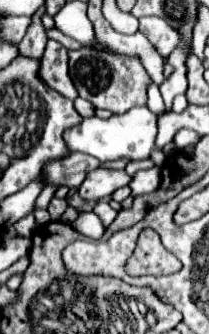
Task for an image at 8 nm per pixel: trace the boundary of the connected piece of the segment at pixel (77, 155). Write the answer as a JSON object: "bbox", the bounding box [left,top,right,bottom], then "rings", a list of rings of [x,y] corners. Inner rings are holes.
{"bbox":[42,152,126,188],"rings":[[[74,152],[62,160],[50,160],[42,172],[46,176],[44,184],[50,186],[50,184],[56,184],[56,186],[68,186],[68,188],[78,188],[86,174],[98,166],[104,166],[104,168],[124,168],[126,166],[126,160],[118,160],[114,164],[110,162],[100,162],[100,160],[94,160],[92,156],[86,156],[82,152]]]}

